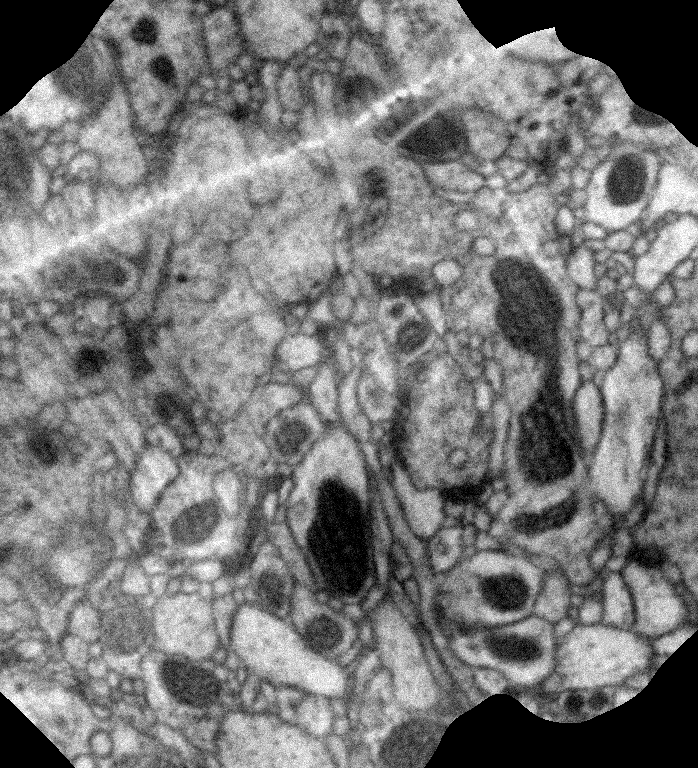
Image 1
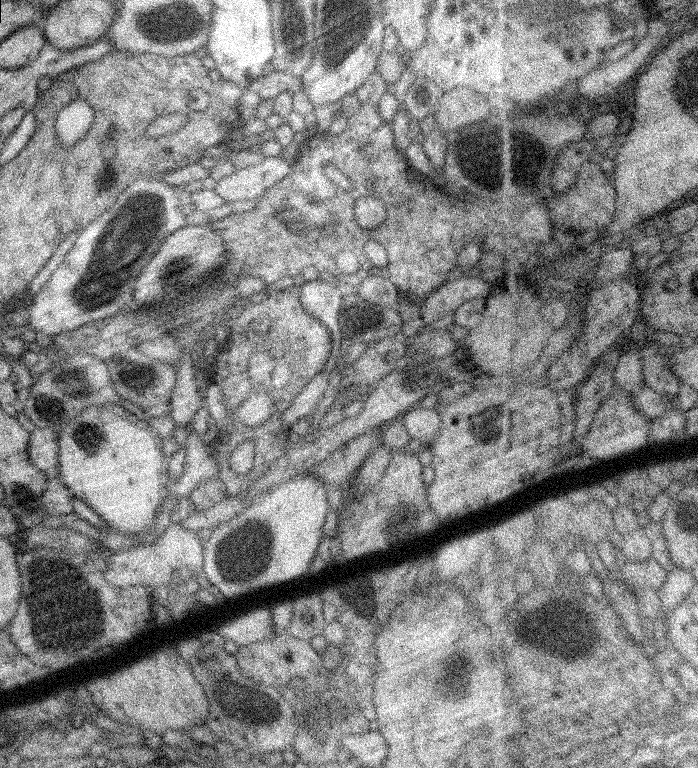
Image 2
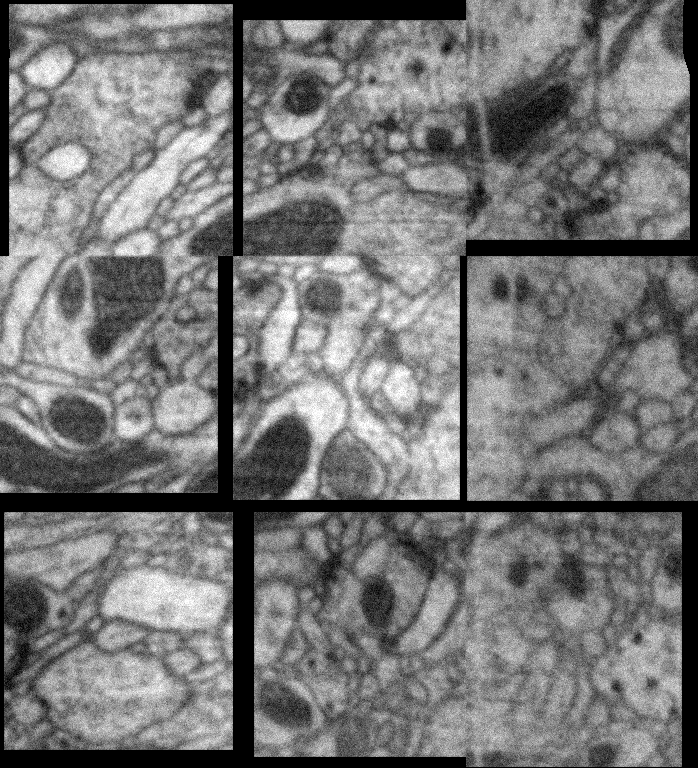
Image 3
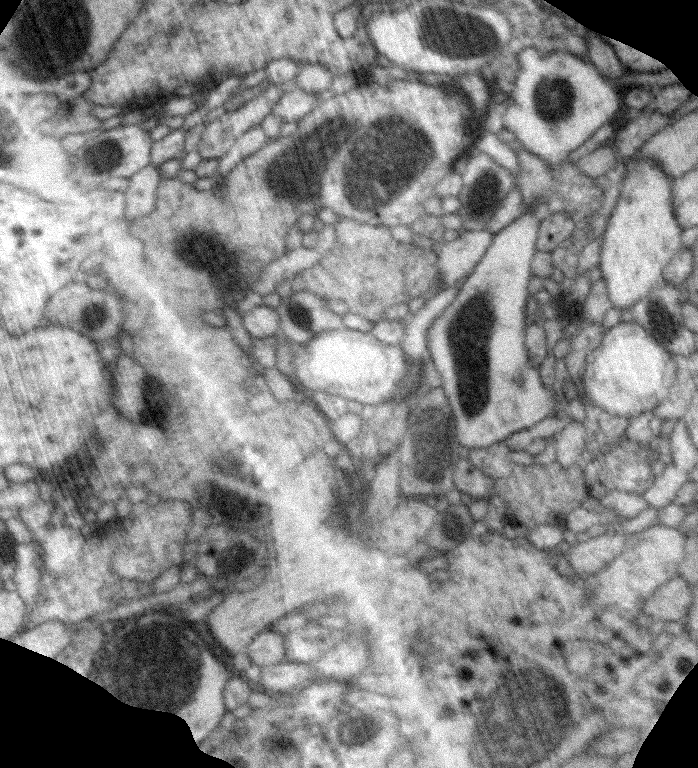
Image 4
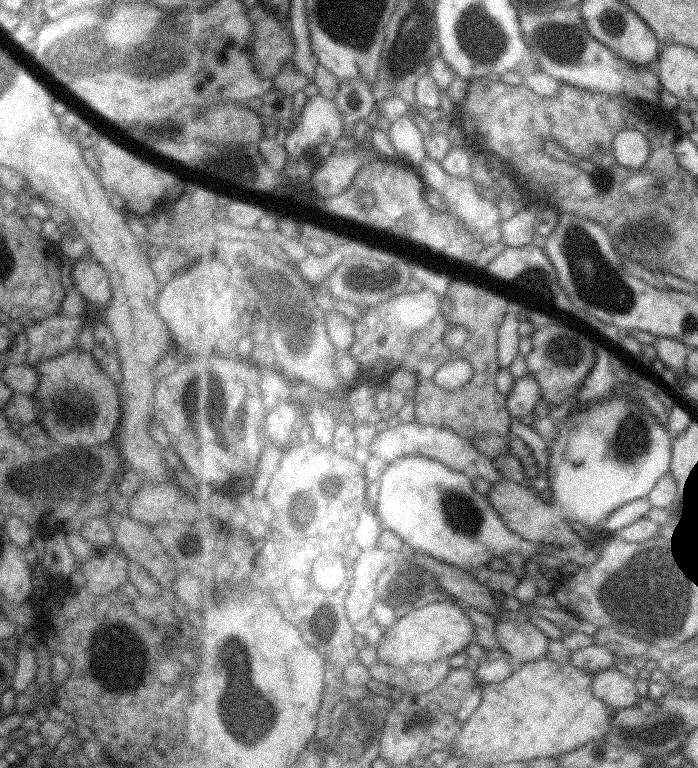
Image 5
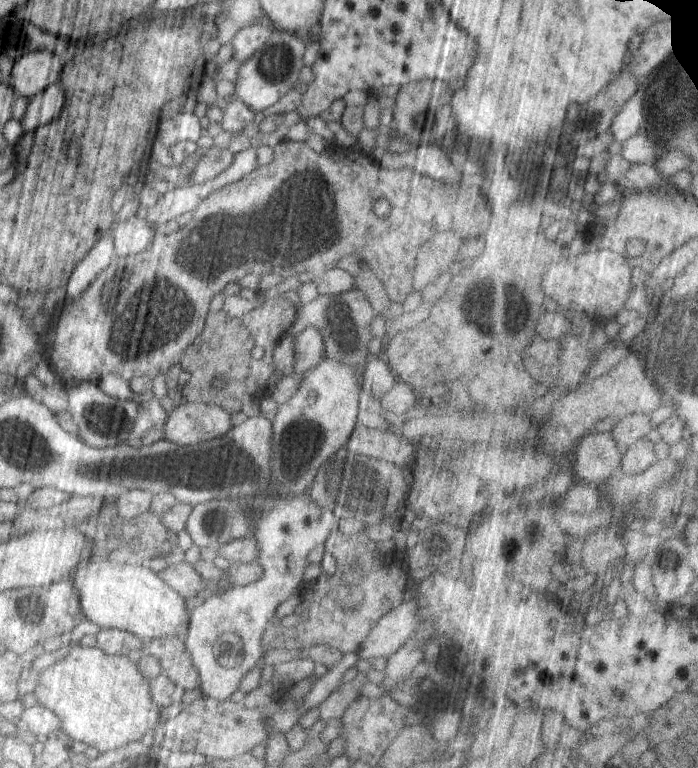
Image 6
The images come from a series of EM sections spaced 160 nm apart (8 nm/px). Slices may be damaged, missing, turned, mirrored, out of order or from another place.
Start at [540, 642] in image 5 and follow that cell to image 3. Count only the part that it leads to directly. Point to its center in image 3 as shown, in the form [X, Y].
[114, 637]

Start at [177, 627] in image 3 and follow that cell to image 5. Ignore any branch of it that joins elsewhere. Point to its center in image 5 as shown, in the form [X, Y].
[433, 633]

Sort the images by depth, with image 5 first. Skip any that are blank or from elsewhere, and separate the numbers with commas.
5, 2, 1, 3, 6, 4

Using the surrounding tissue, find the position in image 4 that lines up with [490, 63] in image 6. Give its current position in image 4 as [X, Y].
[1, 352]

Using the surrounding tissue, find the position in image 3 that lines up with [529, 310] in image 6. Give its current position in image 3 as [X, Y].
[541, 296]

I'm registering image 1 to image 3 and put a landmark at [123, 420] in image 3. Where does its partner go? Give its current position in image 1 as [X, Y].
[466, 558]

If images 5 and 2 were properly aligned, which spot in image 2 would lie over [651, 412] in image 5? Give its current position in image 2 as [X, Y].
[69, 435]

